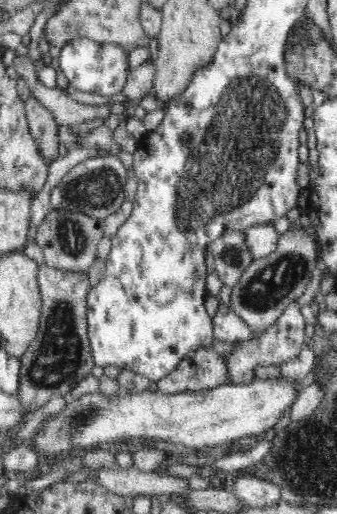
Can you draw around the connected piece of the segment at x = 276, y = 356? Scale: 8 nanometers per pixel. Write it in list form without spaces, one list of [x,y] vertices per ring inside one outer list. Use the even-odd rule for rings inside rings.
[[[293,301],[271,326],[267,326],[263,331],[255,332],[251,340],[237,341],[238,347],[229,356],[224,357],[227,373],[229,373],[229,384],[245,385],[249,381],[255,380],[257,366],[279,366],[283,361],[297,358],[305,344],[305,325],[301,309],[297,301]]]

